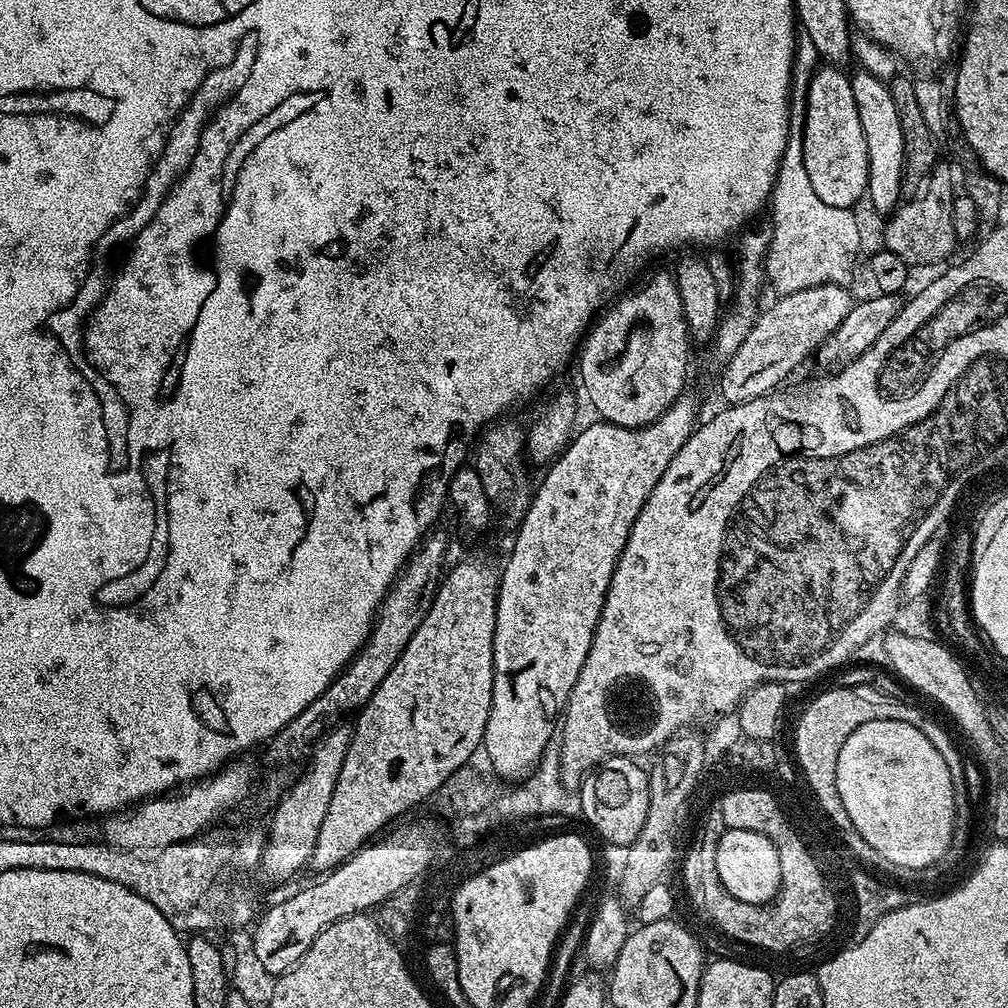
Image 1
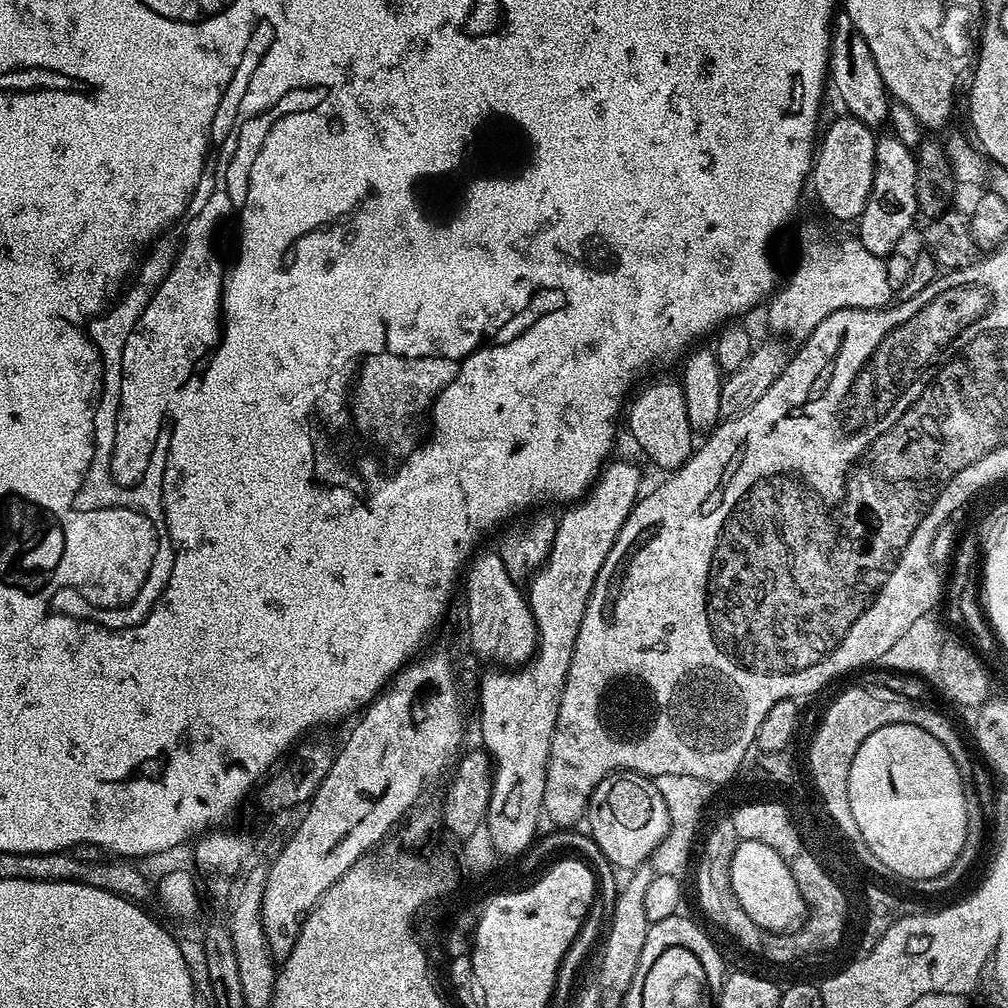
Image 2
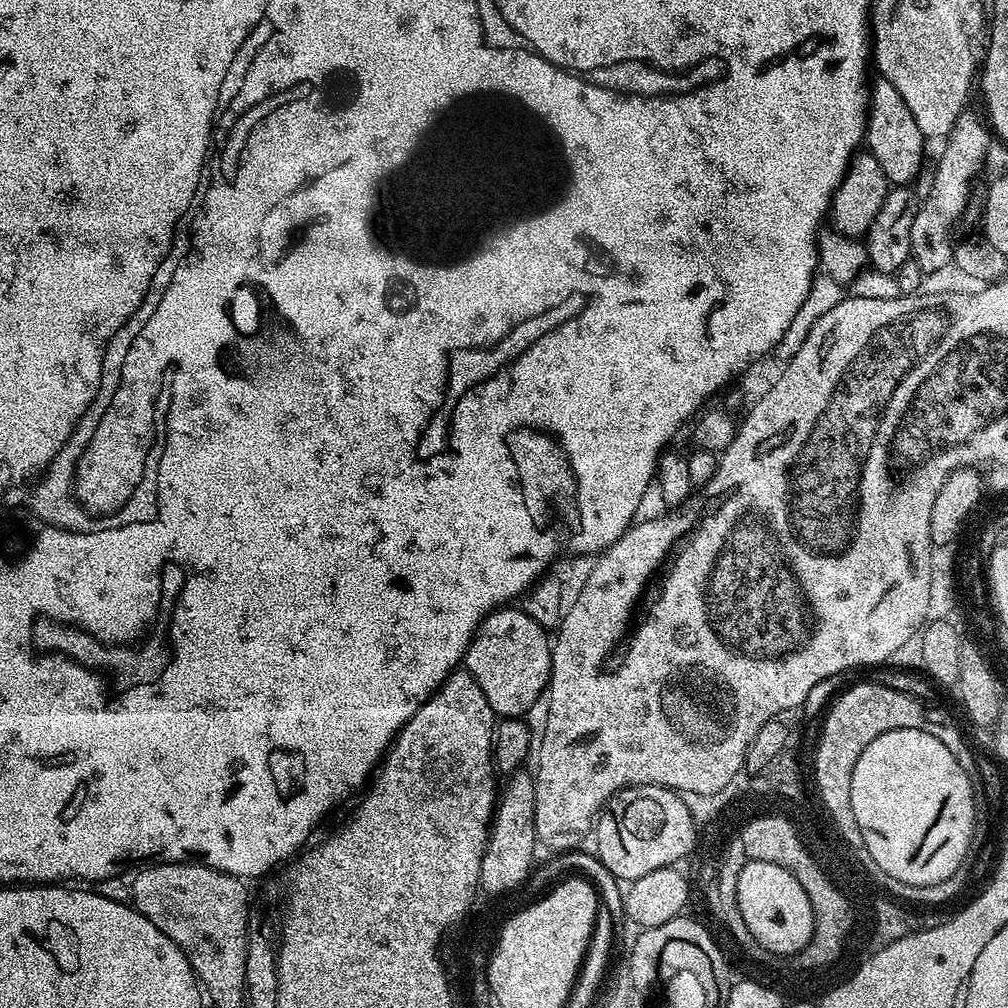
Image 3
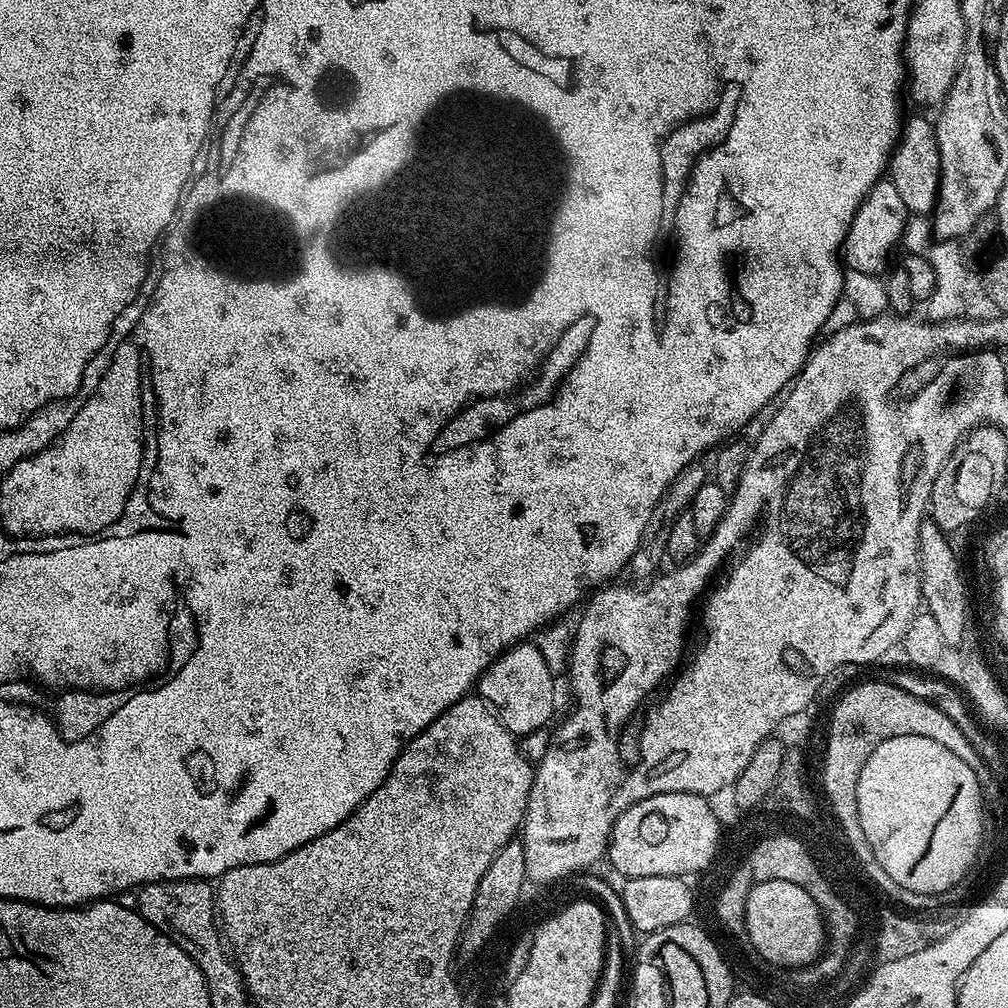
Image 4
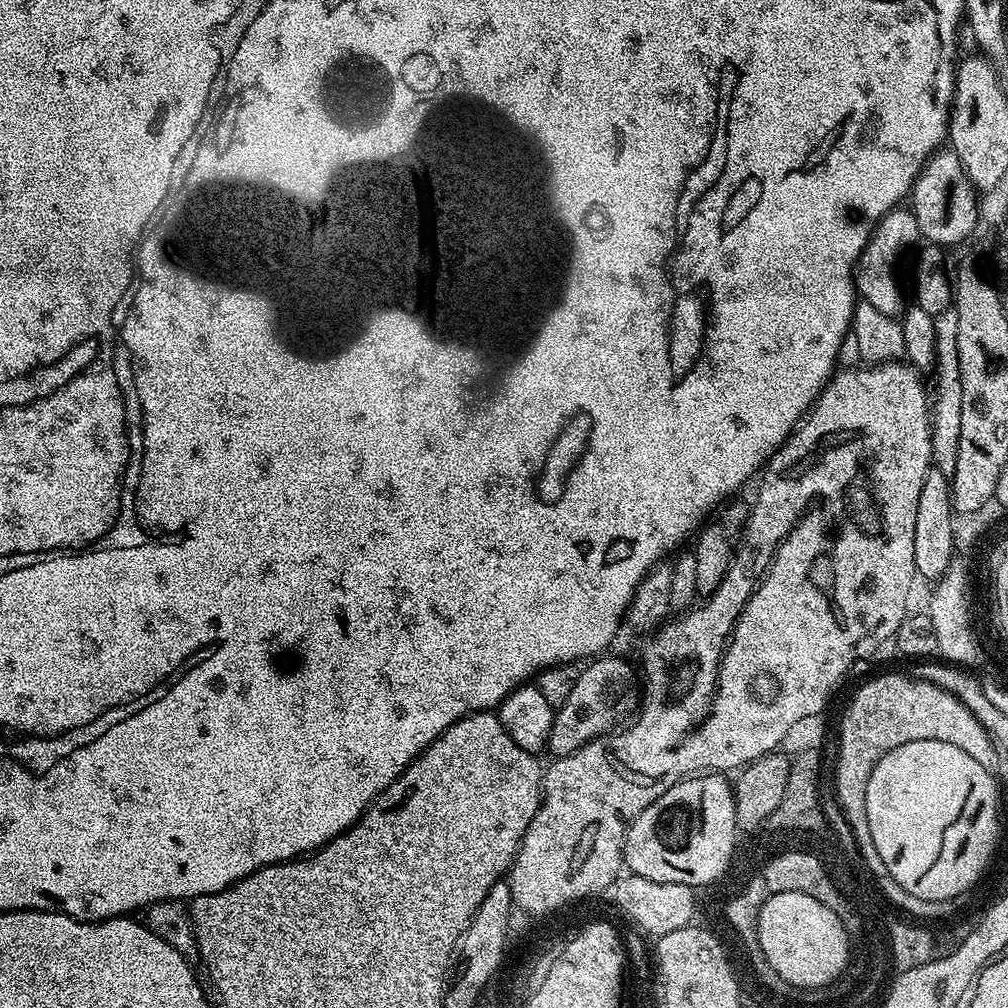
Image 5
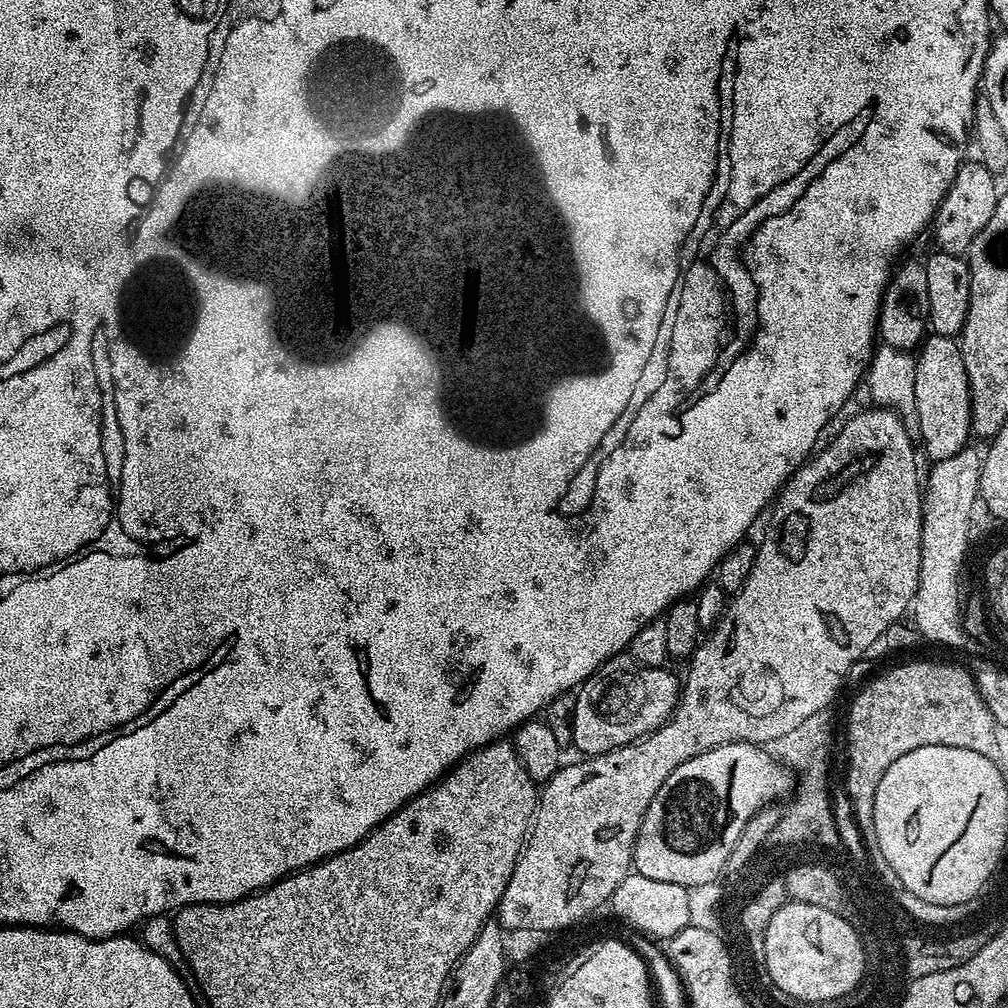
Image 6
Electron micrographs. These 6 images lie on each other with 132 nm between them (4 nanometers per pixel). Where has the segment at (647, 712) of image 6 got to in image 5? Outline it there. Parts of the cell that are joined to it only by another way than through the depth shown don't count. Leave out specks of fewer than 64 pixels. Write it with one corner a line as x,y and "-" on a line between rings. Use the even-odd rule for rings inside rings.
601,655
580,668
580,677
574,683
571,693
567,695
566,702
555,709
547,747
549,753
553,752
553,757
569,756
584,744
600,736
609,735
617,727
616,720
622,719
623,716
631,717
637,711
637,669
632,669
620,656
608,655

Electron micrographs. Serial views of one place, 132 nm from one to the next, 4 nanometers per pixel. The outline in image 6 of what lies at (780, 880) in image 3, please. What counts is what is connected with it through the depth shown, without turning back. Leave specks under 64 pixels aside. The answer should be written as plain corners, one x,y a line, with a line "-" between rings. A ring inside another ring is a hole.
789,900
783,904
778,910
778,914
774,914
774,918
770,918
770,926
766,926
765,938
765,962
766,970
773,979
774,986
778,986
786,994
790,994
790,998
795,1000
805,1000
806,1002
826,1002
827,1000
837,1000
843,996
850,995
856,991
854,981
860,978
860,965
865,962
864,943
860,940
860,934
852,928
850,922
844,921
838,914
832,914
829,910
824,910
819,906
810,906
806,902
798,902
797,900

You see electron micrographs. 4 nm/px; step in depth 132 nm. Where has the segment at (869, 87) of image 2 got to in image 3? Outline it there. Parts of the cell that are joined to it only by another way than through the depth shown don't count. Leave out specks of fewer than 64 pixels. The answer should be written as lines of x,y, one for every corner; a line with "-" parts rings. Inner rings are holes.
883,78
873,79
870,84
866,144
872,156
878,158
878,166
882,166
882,174
886,174
889,185
908,186
921,175
926,138
922,130
918,130
910,106
902,102
902,94
898,94
893,84

